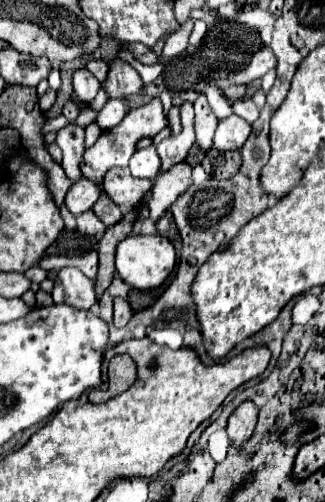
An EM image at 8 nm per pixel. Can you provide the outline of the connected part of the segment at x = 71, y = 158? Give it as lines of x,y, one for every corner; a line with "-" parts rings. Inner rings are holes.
76,124
68,126
68,128
62,128
58,132
58,138
56,138
56,144
62,148
64,152
64,158
62,158
62,168
66,172
66,176
76,182
82,178
82,172
80,172
80,160
84,156
84,130

